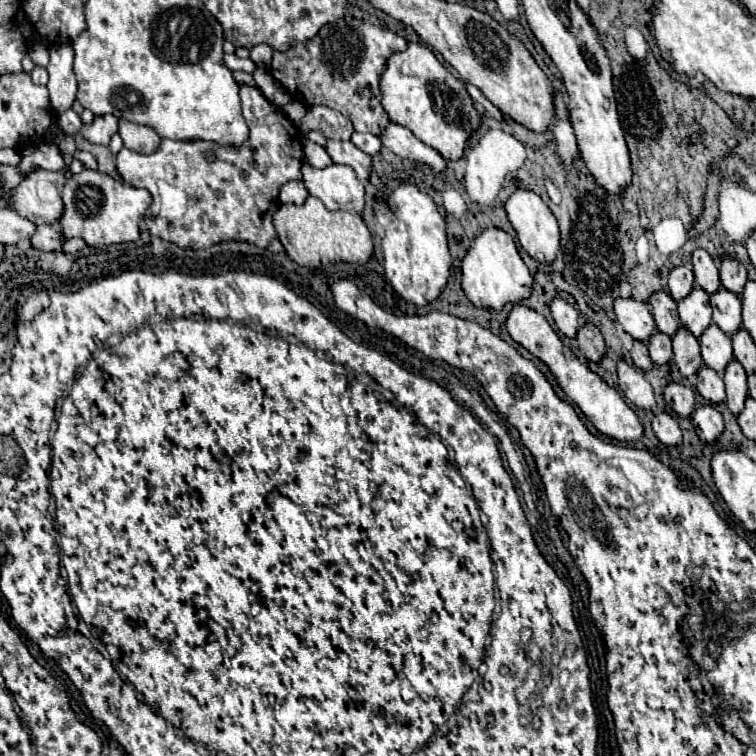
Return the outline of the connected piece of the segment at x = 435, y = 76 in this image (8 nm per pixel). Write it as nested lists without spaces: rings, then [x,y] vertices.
[[[410,44],[408,50],[392,54],[380,78],[382,106],[390,120],[408,128],[418,140],[432,146],[444,160],[460,160],[470,140],[472,130],[482,124],[482,114],[476,110],[466,84],[454,78],[428,46]]]

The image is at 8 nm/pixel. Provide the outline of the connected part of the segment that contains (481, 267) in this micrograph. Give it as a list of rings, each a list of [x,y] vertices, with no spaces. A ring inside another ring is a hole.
[[[486,228],[474,240],[462,260],[462,290],[466,298],[478,308],[500,310],[504,308],[504,304],[516,304],[530,296],[532,282],[534,278],[522,262],[516,242],[500,228]]]

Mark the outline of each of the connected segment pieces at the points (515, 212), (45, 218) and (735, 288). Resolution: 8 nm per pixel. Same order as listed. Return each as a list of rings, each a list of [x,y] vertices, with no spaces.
[[[516,190],[504,204],[508,222],[512,224],[512,228],[516,230],[516,238],[522,246],[522,250],[536,262],[540,264],[552,264],[558,250],[560,250],[560,232],[558,232],[558,222],[554,218],[554,214],[550,212],[550,208],[542,202],[542,198],[538,194],[534,194],[532,190]]]
[[[36,170],[18,186],[18,190],[12,190],[10,208],[38,226],[54,226],[64,214],[64,202],[60,196],[64,182],[64,172]]]
[[[724,254],[722,256],[722,262],[720,262],[720,280],[722,280],[722,286],[728,292],[740,296],[742,290],[744,290],[746,280],[748,280],[744,264],[740,264],[738,260],[734,260],[728,254]]]

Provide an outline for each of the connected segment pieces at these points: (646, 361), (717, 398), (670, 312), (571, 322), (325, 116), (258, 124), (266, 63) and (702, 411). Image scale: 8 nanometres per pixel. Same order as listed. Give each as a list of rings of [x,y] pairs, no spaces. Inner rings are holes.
[[[634,342],[634,348],[632,348],[630,356],[632,356],[632,362],[634,362],[634,366],[638,370],[642,370],[642,372],[650,372],[652,370],[654,364],[652,364],[652,360],[648,356],[648,350],[646,350],[644,342]]]
[[[702,366],[696,376],[696,390],[710,404],[722,404],[726,400],[722,376],[714,374],[714,370],[706,370],[706,366]]]
[[[656,292],[650,298],[650,310],[652,310],[658,332],[674,336],[676,330],[680,328],[680,322],[678,322],[678,312],[676,312],[676,302],[670,298],[670,294]]]
[[[556,298],[550,304],[550,308],[552,308],[552,318],[554,318],[558,330],[564,336],[574,338],[576,332],[578,332],[578,328],[580,328],[580,324],[578,324],[578,312],[566,300],[562,300],[562,298]]]
[[[310,106],[302,118],[300,130],[304,134],[310,130],[318,130],[328,140],[350,140],[354,132],[352,122],[344,114],[326,106]]]
[[[242,84],[240,98],[242,98],[244,118],[246,118],[246,122],[250,122],[250,138],[246,140],[246,146],[242,146],[238,150],[222,148],[218,144],[200,142],[200,140],[198,142],[184,142],[184,140],[166,140],[164,138],[160,148],[150,156],[132,152],[128,148],[122,148],[116,154],[116,168],[118,168],[120,176],[128,184],[132,184],[136,188],[146,188],[152,194],[152,204],[144,216],[146,228],[152,236],[158,236],[166,242],[180,246],[180,248],[192,248],[192,250],[210,248],[218,242],[228,242],[228,240],[244,240],[244,242],[252,242],[260,248],[268,248],[270,242],[276,238],[272,216],[280,206],[278,190],[288,180],[302,180],[302,172],[300,172],[302,162],[304,162],[302,160],[304,158],[302,142],[298,140],[298,130],[294,128],[294,124],[290,124],[290,120],[284,116],[284,112],[278,106],[274,106],[272,102],[268,102],[258,88]],[[206,150],[214,152],[212,162],[208,162]],[[158,182],[168,182],[170,186],[182,188],[186,192],[188,206],[186,206],[184,216],[180,216],[176,220],[168,220],[168,218],[160,216]]]
[[[260,44],[260,46],[254,46],[250,50],[250,60],[258,66],[258,68],[270,68],[270,62],[272,62],[272,48],[268,44]]]
[[[710,404],[696,408],[692,422],[700,430],[698,438],[700,438],[702,444],[714,444],[720,438],[720,434],[724,432],[724,420],[722,420],[720,412]]]

